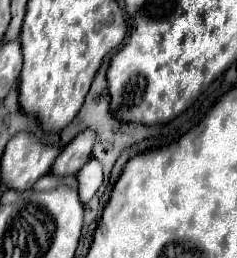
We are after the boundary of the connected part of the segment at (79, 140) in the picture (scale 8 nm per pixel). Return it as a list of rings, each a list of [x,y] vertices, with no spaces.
[[[85,129],[79,133],[61,153],[59,159],[55,159],[51,173],[57,177],[63,175],[75,175],[89,159],[91,159],[91,147],[95,141],[95,133],[91,129]]]

